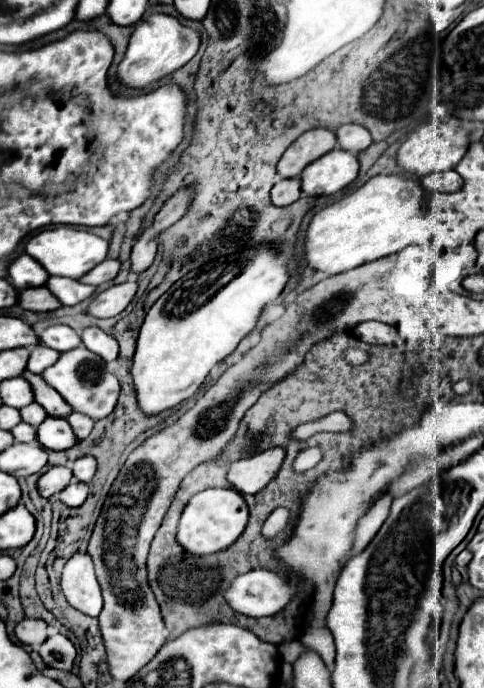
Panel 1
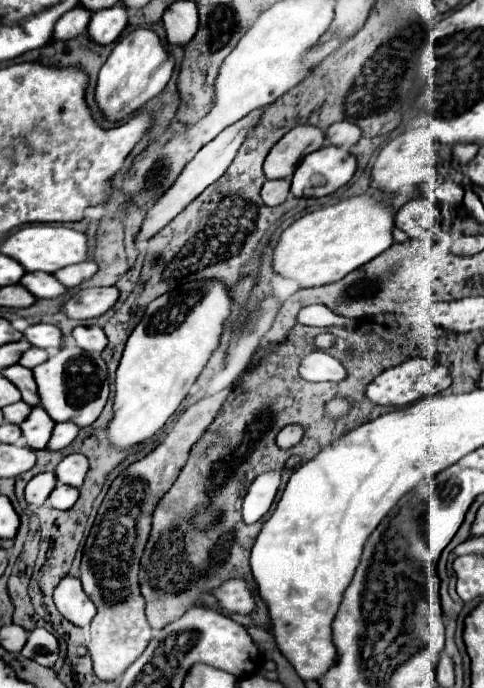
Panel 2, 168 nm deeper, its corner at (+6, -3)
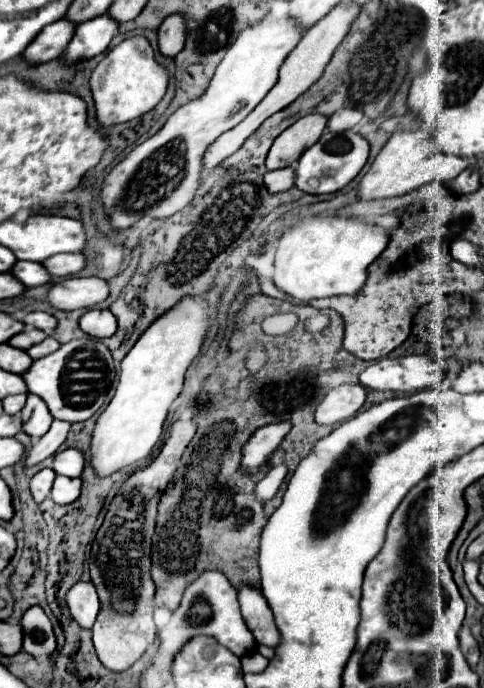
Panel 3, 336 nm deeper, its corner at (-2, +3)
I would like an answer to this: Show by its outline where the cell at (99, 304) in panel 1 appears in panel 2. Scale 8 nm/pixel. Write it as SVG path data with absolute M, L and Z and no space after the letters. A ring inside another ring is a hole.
M116 286L110 288L86 288L80 290L78 294L74 294L64 306L62 312L68 318L76 318L76 320L84 320L84 318L96 318L102 316L108 308L114 306L114 302L118 300L120 292Z

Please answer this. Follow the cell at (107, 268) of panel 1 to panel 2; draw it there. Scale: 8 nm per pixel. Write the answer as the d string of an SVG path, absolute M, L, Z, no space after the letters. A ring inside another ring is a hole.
M86 260L86 262L80 262L80 264L72 264L72 266L64 266L60 270L54 272L54 276L68 288L72 286L78 286L82 284L84 280L92 278L96 274L96 264L92 260Z

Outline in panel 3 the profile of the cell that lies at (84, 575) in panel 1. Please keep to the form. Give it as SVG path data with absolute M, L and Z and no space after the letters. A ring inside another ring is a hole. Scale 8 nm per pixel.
M76 582L68 594L66 594L66 602L70 608L72 618L84 626L84 628L92 628L96 616L98 616L98 596L96 596L96 588L92 582Z

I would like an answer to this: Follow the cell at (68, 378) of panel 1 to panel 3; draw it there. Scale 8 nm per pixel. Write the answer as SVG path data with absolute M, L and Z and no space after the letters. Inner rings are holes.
M80 338L62 344L56 352L34 360L28 374L24 374L28 392L40 396L56 420L84 422L92 418L102 404L114 382L114 362L110 350L96 338Z

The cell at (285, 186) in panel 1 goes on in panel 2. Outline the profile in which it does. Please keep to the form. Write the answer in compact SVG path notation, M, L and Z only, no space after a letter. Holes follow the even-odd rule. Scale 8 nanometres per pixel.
M266 180L262 186L262 200L266 206L282 204L290 194L290 180Z

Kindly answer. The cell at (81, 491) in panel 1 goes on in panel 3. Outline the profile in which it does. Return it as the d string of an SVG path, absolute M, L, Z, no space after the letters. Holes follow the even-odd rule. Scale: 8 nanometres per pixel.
M58 476L52 486L52 500L56 504L72 504L82 492L82 480L80 478L66 478Z

